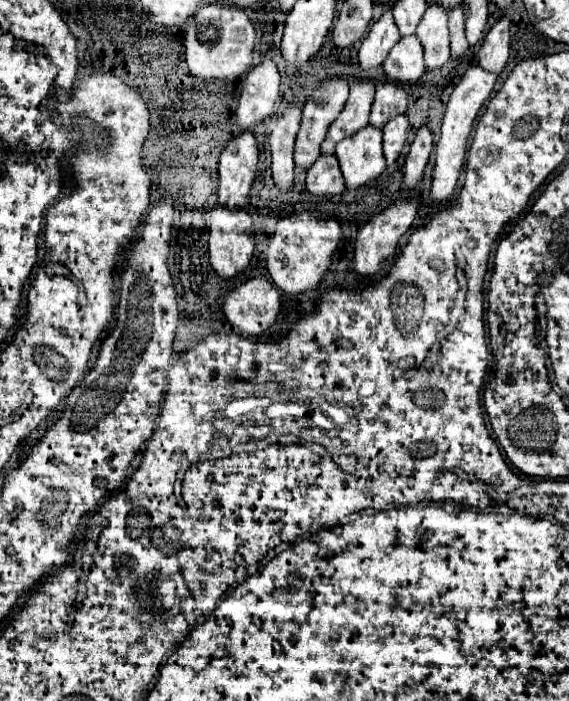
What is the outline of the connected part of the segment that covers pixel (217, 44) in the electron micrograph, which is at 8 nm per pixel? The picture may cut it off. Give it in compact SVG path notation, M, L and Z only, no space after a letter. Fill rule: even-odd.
M211 3L201 7L191 21L185 23L185 55L189 73L201 79L223 79L235 81L243 79L253 63L253 43L255 29L249 17L235 5Z

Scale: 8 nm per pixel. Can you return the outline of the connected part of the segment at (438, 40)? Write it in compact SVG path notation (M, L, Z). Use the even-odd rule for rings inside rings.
M427 5L427 11L417 25L417 35L425 49L427 69L443 67L449 61L449 29L447 11L443 5Z

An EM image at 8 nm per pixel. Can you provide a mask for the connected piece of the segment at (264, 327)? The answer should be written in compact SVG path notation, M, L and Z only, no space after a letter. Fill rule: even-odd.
M253 277L231 289L223 303L229 323L243 335L269 335L281 307L281 295L265 277Z

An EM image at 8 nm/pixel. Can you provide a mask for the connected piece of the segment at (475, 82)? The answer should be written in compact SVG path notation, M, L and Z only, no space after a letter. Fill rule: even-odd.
M473 63L465 75L461 77L461 81L457 83L457 87L453 89L449 103L447 103L447 111L443 117L443 127L441 127L441 139L437 143L437 163L433 169L433 185L431 185L431 203L443 203L449 201L453 197L457 179L461 175L461 167L465 161L465 153L467 153L467 139L469 133L473 129L475 117L479 115L479 109L483 107L483 103L489 99L493 87L495 87L497 75L485 71L481 65Z

